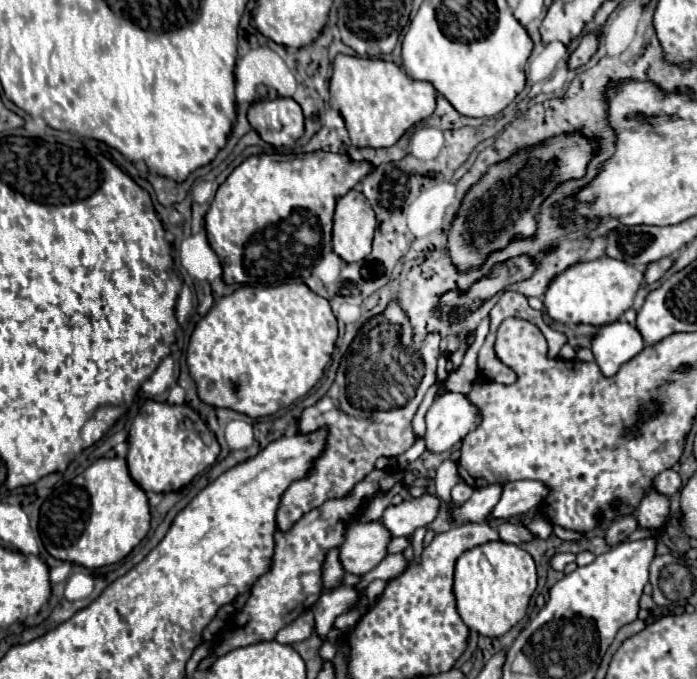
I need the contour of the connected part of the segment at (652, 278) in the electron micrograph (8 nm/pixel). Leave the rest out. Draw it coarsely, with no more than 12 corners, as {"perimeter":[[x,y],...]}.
{"perimeter":[[673,256],[649,264],[645,282],[661,280],[673,264]]}

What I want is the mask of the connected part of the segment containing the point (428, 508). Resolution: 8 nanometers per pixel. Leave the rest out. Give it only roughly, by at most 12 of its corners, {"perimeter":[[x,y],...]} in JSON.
{"perimeter":[[423,494],[389,506],[383,524],[393,536],[411,536],[439,514],[439,498]]}

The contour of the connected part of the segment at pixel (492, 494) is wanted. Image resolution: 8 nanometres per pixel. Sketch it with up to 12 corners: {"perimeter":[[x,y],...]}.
{"perimeter":[[503,486],[475,488],[455,508],[455,524],[483,522],[501,500]]}

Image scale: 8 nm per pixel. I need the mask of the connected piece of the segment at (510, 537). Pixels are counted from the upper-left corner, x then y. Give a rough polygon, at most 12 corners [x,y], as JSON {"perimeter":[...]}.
{"perimeter":[[503,522],[499,538],[509,544],[531,542],[535,534],[521,524]]}

